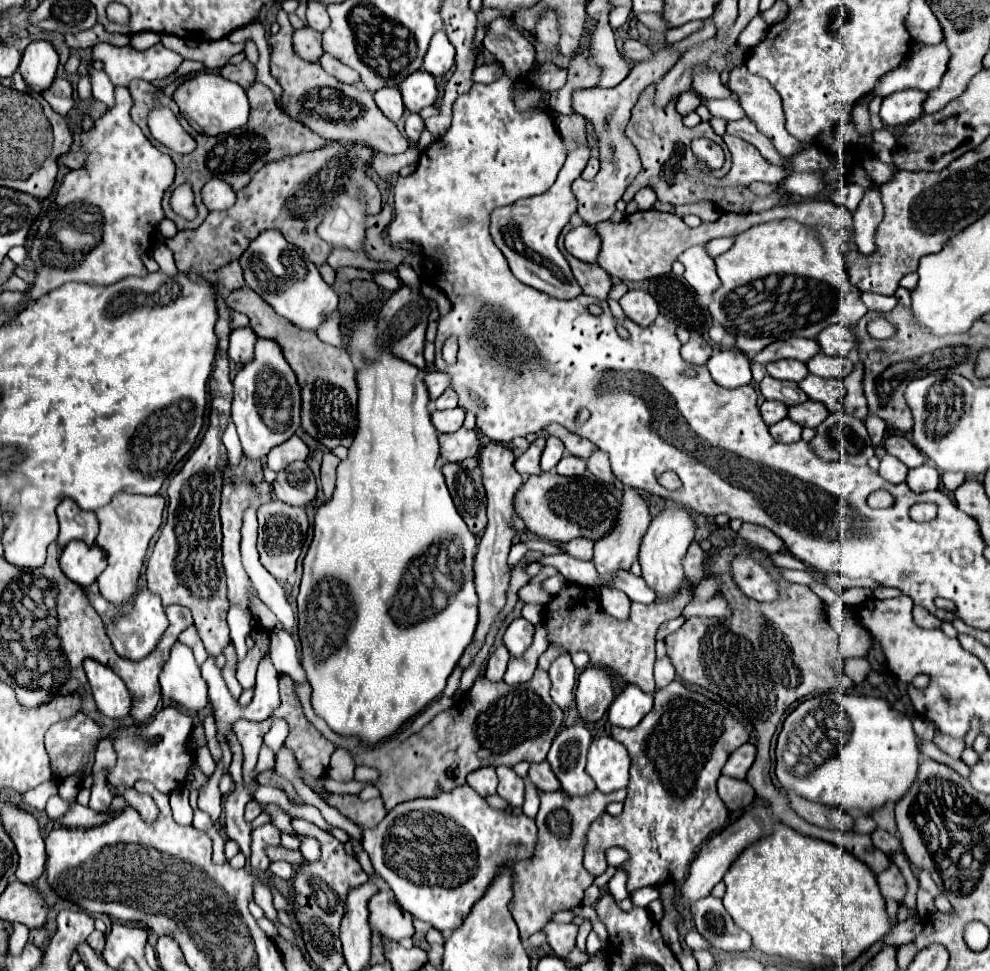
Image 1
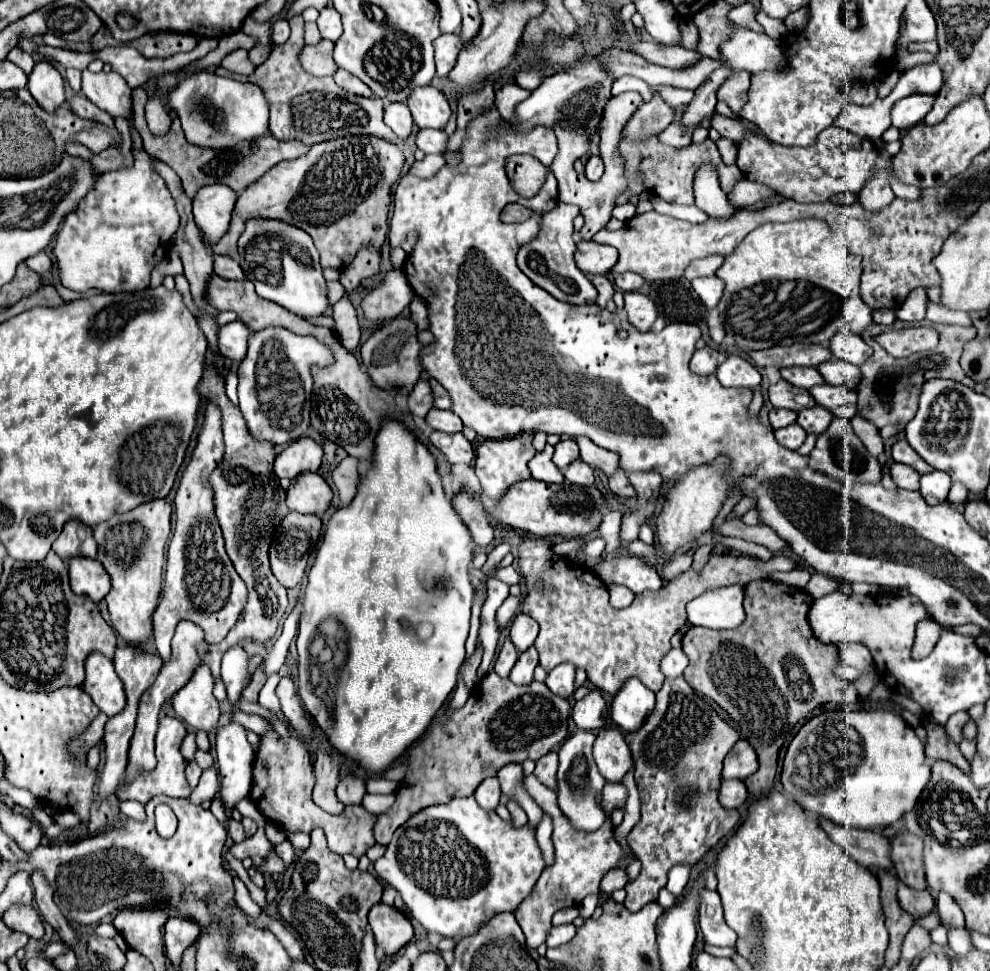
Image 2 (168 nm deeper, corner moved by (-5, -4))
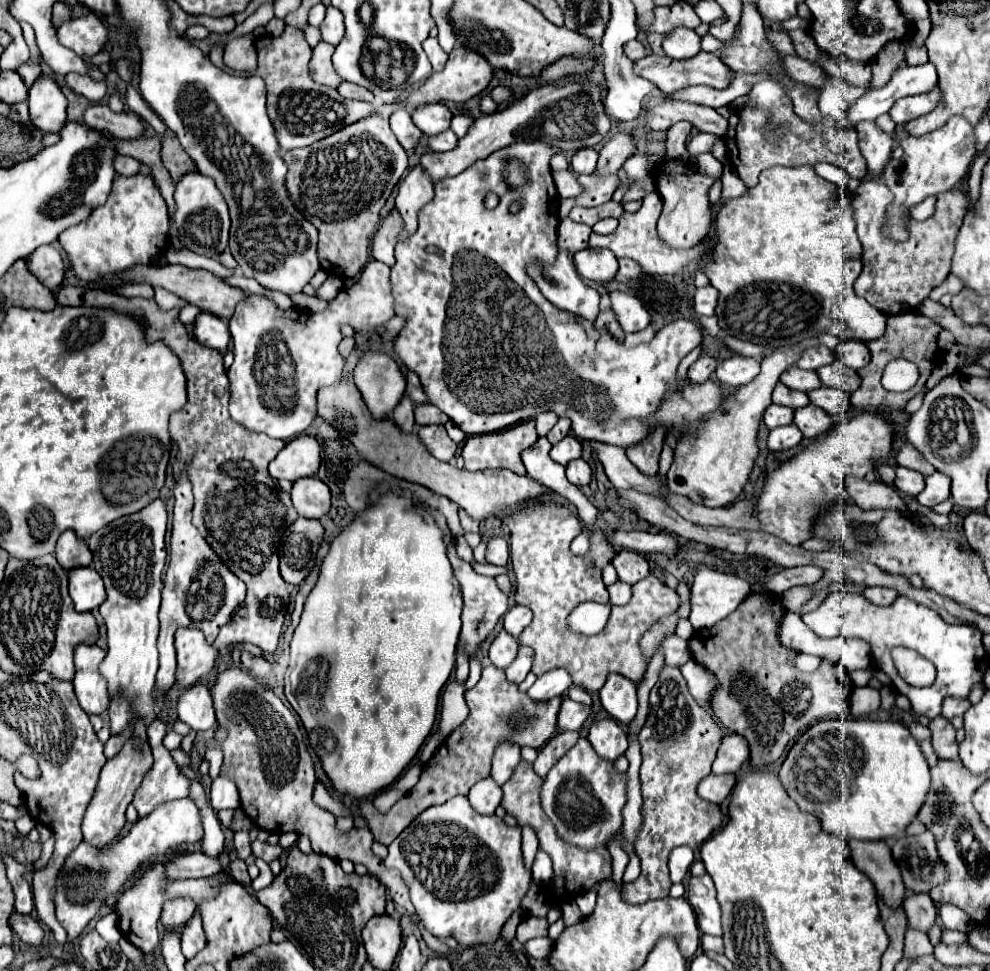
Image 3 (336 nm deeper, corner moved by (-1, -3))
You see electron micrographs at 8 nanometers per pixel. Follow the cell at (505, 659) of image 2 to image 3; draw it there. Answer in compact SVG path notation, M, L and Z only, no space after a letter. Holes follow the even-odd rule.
M501 631L489 647L489 659L495 667L505 669L517 657L517 649L519 649L517 639L513 635L509 635L507 631Z

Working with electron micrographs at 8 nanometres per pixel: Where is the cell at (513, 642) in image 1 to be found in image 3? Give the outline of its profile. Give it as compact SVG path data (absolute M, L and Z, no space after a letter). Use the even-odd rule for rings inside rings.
M513 605L505 615L503 615L505 631L511 633L513 637L519 637L521 631L531 623L531 611L529 607L523 605Z

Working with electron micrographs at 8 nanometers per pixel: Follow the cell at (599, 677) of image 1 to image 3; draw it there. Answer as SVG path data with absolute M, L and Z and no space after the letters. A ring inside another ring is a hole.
M563 697L561 711L557 715L557 727L563 731L579 731L587 721L589 713L591 713L591 707L575 703L569 697Z

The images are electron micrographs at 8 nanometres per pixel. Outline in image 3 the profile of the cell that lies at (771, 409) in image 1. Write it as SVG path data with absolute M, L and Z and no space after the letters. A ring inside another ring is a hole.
M769 405L763 415L763 421L769 429L781 427L781 425L791 425L793 423L793 409L781 407L781 405Z

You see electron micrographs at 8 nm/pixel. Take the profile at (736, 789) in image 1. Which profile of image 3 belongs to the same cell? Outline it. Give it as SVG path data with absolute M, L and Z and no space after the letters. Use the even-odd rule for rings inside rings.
M727 773L727 775L707 775L699 787L697 787L697 793L701 799L705 801L711 801L711 803L723 803L731 789L735 785L735 775L733 773Z

